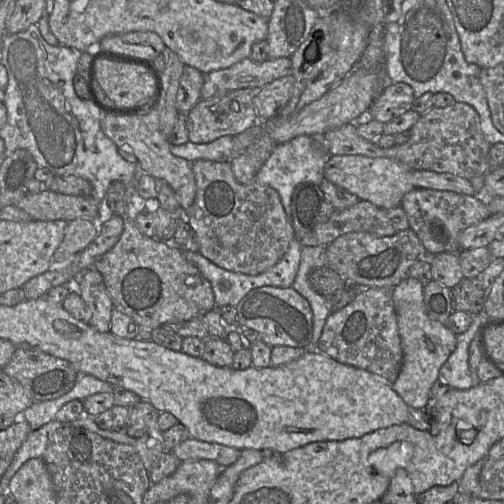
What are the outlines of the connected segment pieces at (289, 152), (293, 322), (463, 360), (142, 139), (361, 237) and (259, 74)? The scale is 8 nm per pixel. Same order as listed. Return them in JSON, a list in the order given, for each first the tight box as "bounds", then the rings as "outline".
[{"bounds":[255,136,331,223],"outline":[[[297,136],[275,146],[268,160],[256,174],[255,181],[270,186],[279,193],[285,213],[292,223],[291,197],[293,191],[302,183],[320,186],[324,179],[324,166],[331,156],[325,136]]]},{"bounds":[235,286,313,348],"outline":[[[263,286],[251,290],[235,307],[237,326],[256,331],[271,347],[310,348],[313,334],[313,311],[309,302],[294,288]]]},{"bounds":[438,310,489,390],"outline":[[[484,310],[477,315],[471,315],[473,321],[469,328],[462,334],[457,335],[457,346],[446,362],[439,370],[438,379],[446,382],[451,388],[459,390],[467,390],[475,384],[481,383],[477,381],[476,376],[469,367],[469,347],[473,338],[476,336],[480,328],[489,320]]]},{"bounds":[101,109,196,211],"outline":[[[158,109],[141,116],[114,115],[102,112],[101,128],[117,147],[126,148],[136,156],[137,164],[143,173],[170,185],[183,211],[192,206],[196,195],[196,181],[192,165],[186,159],[172,154],[171,143],[160,128]]]},{"bounds":[326,229,427,288],"outline":[[[411,229],[393,236],[375,236],[367,232],[351,232],[326,246],[326,266],[336,272],[349,286],[363,288],[394,288],[408,277],[410,267],[427,253],[417,234]]]},{"bounds":[201,57,292,99],"outline":[[[251,57],[204,75],[201,99],[221,96],[242,88],[261,88],[272,81],[292,75],[290,57],[268,58],[256,62]]]}]

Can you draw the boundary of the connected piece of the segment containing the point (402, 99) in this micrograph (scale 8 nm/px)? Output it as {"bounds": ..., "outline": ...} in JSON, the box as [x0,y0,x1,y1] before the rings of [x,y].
{"bounds":[370,82,413,124],"outline":[[[404,82],[385,87],[370,107],[370,116],[384,124],[401,116],[413,107],[413,88]]]}

